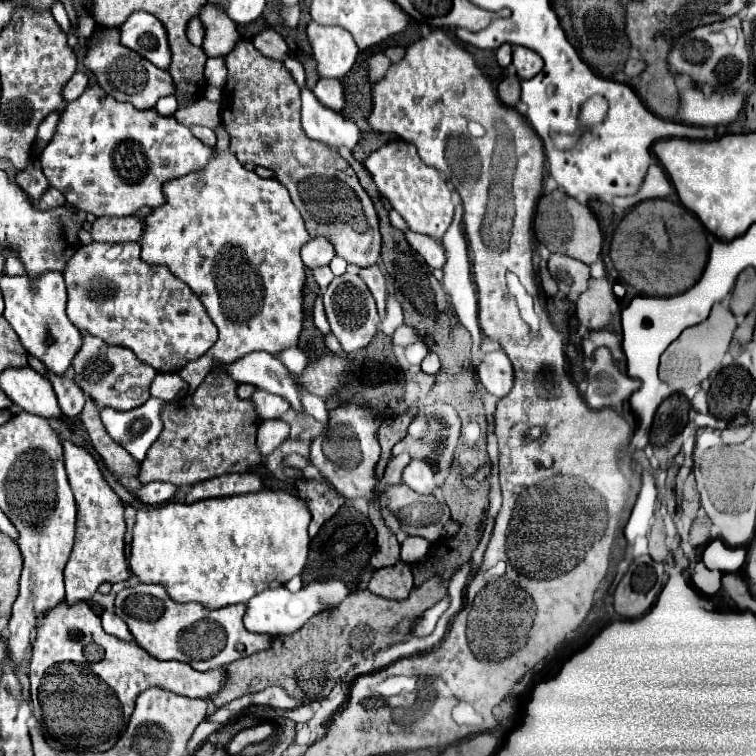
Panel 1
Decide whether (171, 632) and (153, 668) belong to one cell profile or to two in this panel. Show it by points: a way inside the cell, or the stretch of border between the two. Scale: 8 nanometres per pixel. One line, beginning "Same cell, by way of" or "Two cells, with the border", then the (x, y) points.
Two cells, with the border (135, 642), (152, 657), (162, 661), (174, 660), (184, 662), (191, 665), (194, 669), (203, 672), (223, 668)

